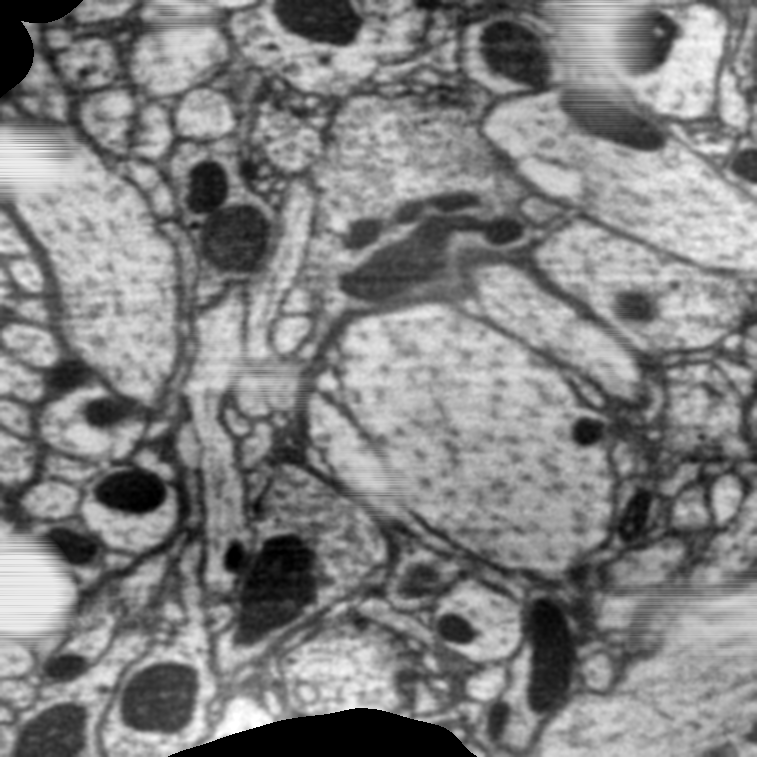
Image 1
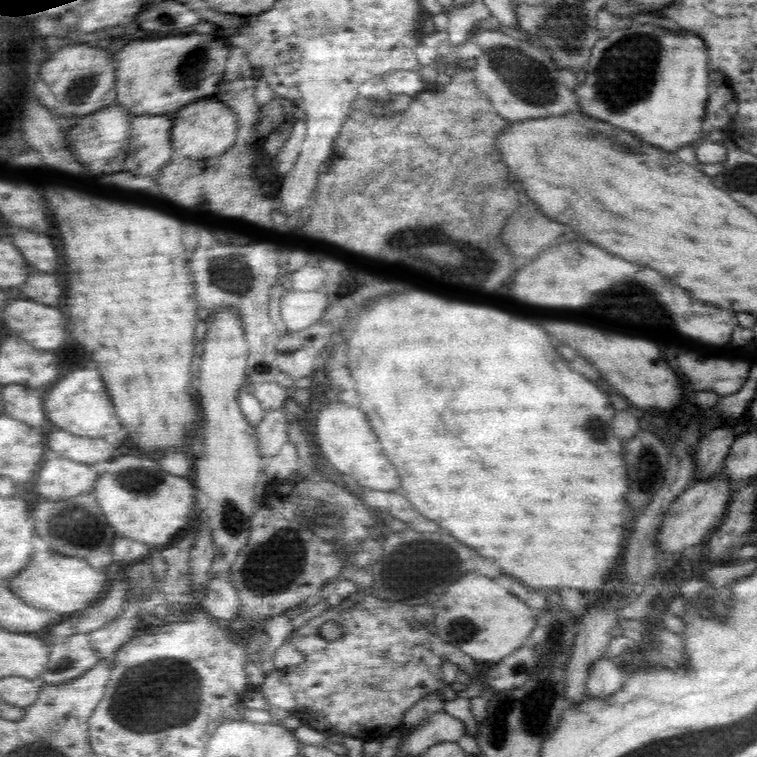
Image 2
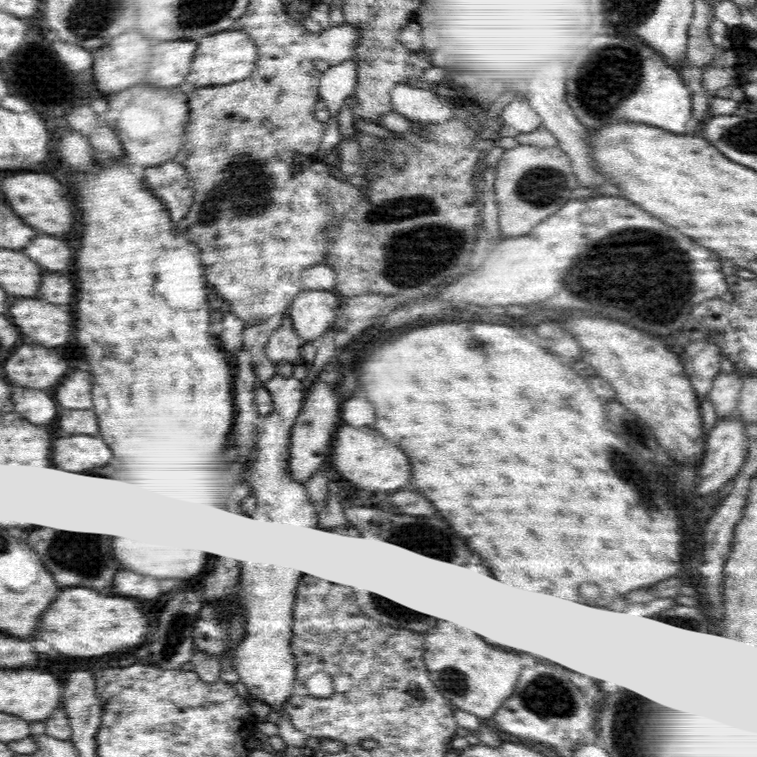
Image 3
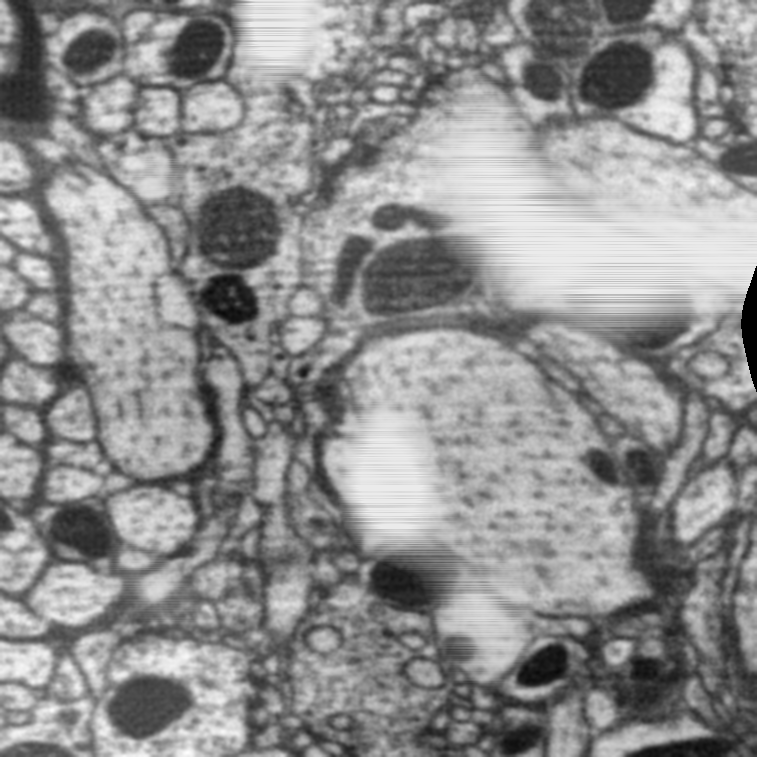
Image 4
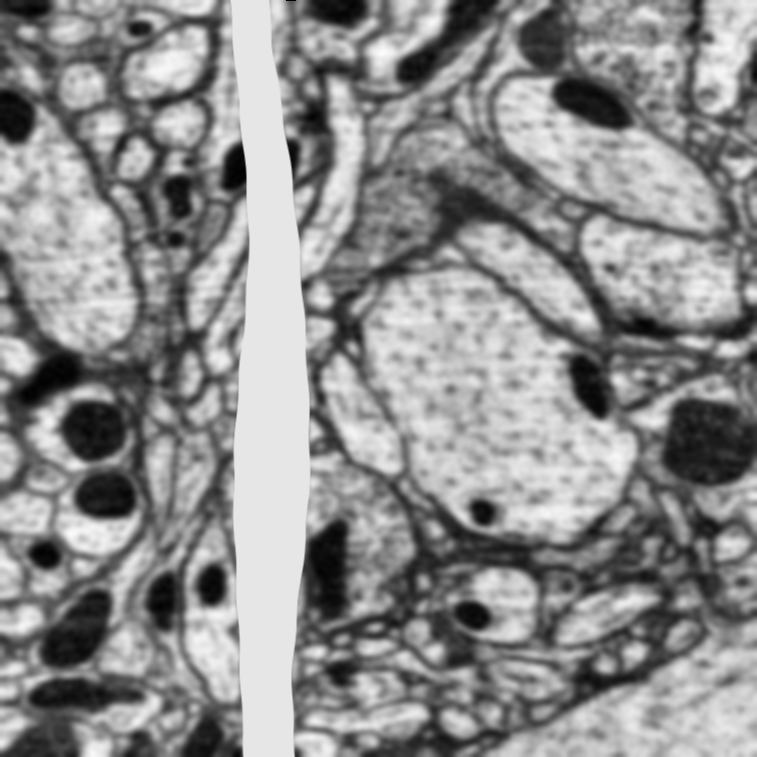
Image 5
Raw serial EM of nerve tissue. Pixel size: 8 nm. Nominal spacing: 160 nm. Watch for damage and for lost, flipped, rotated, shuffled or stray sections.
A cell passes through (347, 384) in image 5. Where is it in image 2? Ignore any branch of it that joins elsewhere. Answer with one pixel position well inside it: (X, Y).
(344, 438)

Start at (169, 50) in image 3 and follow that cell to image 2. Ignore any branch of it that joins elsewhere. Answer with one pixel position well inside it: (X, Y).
(150, 149)

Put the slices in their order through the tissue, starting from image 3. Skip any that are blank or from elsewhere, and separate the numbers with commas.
3, 4, 2, 1, 5

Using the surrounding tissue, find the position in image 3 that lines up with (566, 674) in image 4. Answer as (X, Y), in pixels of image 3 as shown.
(559, 704)

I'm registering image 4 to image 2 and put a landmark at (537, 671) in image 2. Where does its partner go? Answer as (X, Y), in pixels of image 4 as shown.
(535, 679)

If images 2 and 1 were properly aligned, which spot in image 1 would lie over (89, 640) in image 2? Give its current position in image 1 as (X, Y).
(87, 646)

